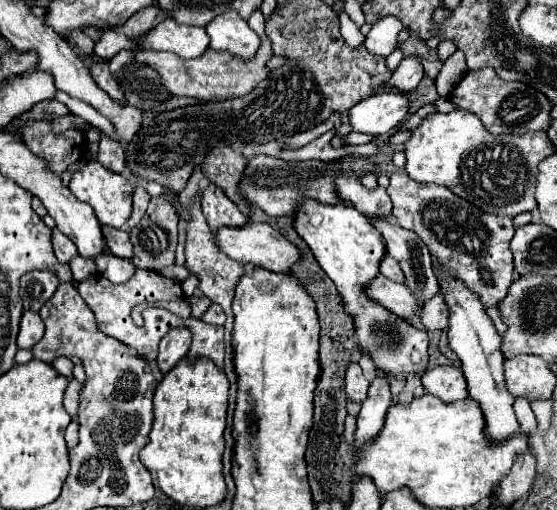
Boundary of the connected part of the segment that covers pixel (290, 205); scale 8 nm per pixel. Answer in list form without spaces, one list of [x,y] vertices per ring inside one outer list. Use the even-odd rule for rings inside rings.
[[[256,155],[250,159],[244,177],[240,181],[240,193],[242,197],[246,197],[248,203],[252,203],[254,207],[260,207],[262,211],[266,211],[272,217],[280,217],[280,215],[292,215],[296,213],[296,203],[300,199],[314,199],[318,203],[324,205],[340,205],[344,201],[340,201],[340,195],[336,193],[336,175],[342,175],[352,171],[358,179],[362,179],[364,175],[372,173],[376,169],[374,161],[368,157],[354,157],[354,155],[346,155],[342,159],[334,159],[334,161],[320,161],[320,159],[312,159],[312,161],[282,161],[276,157],[268,157],[268,155]]]

